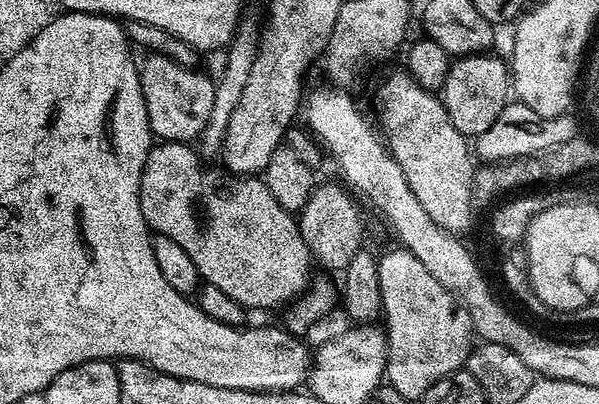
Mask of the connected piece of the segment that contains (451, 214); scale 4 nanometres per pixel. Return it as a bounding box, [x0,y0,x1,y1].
[376,70,474,234]

